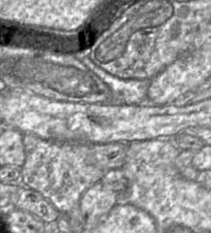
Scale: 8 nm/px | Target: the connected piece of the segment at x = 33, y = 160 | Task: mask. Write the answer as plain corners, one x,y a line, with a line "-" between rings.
23,134
26,160
21,167
20,184
39,192
60,213
67,213
79,204
83,193
107,173
96,165
92,144
54,142
34,134

